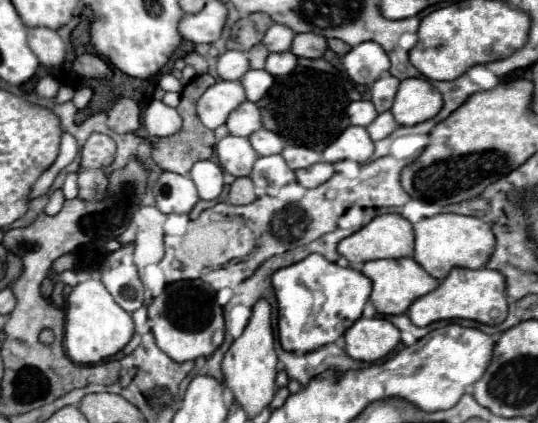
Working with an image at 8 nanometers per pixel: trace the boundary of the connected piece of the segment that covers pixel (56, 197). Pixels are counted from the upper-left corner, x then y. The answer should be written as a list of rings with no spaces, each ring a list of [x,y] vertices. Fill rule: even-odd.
[[[58,189],[58,191],[54,191],[54,193],[50,195],[50,201],[48,201],[48,205],[46,205],[44,211],[46,211],[48,215],[56,215],[56,213],[62,209],[64,201],[66,201],[66,199],[64,199],[64,193]]]

